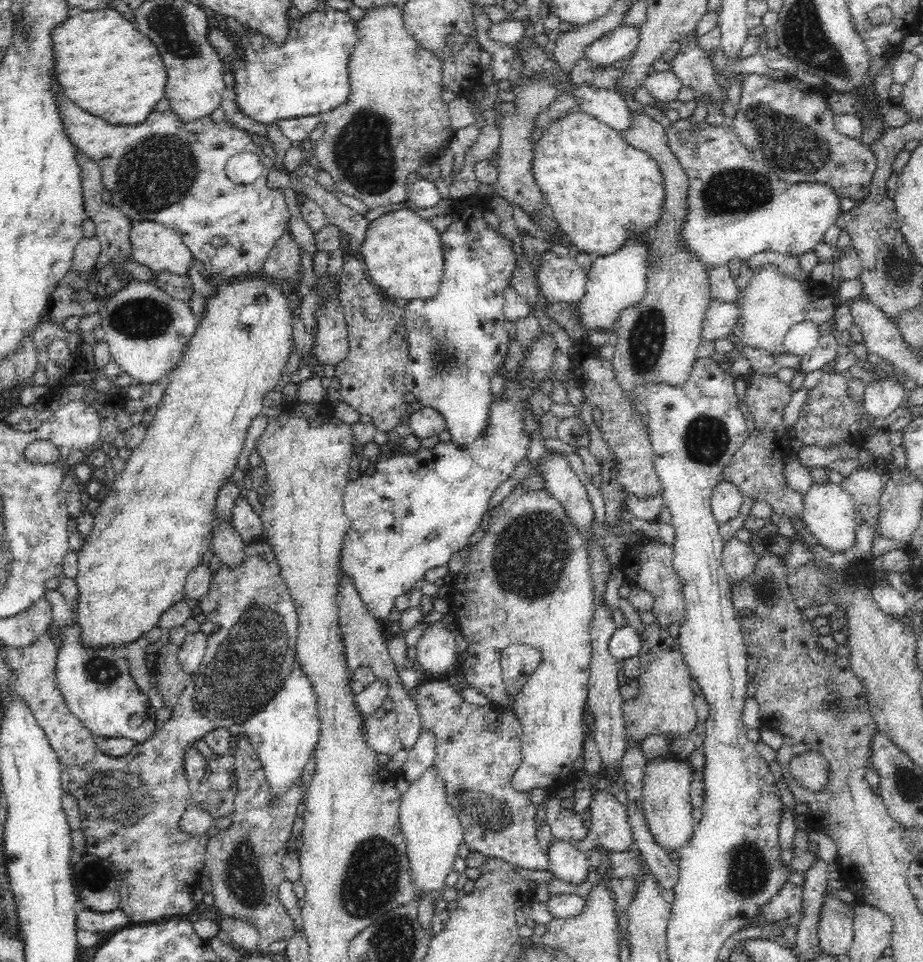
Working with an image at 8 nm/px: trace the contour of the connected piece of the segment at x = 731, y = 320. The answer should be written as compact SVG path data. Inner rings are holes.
M712 300L707 308L701 330L701 338L704 340L718 340L726 338L737 330L737 320L741 315L741 305L734 303L722 303Z

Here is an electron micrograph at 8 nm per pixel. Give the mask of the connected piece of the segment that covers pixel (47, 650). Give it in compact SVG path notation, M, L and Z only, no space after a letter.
M262 539L246 546L245 558L240 567L230 568L222 564L222 568L214 573L216 576L211 580L210 592L206 596L200 596L197 602L200 608L210 608L210 612L206 610L206 619L216 625L214 632L208 635L202 664L194 674L189 675L187 685L176 706L172 708L171 718L161 723L152 738L135 743L133 749L124 756L113 757L104 754L97 747L96 736L70 712L59 689L55 675L56 657L59 646L63 644L60 641L60 630L74 622L72 601L58 589L47 589L43 597L52 605L53 622L50 630L30 646L6 648L7 666L11 666L14 674L11 690L18 691L19 697L27 702L38 726L44 730L58 755L63 791L76 798L82 811L81 830L86 838L86 850L98 858L106 858L118 869L121 878L119 907L128 914L128 920L132 924L161 922L172 917L183 918L196 911L197 904L192 901L192 894L198 888L198 880L203 873L210 837L207 833L192 835L179 829L180 817L193 802L193 786L183 769L185 750L210 730L228 728L232 724L242 726L244 721L264 708L280 690L284 678L292 670L295 658L298 613L270 542Z

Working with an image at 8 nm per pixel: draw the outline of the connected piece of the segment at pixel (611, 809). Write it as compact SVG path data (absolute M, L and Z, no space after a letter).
M606 788L598 789L589 804L592 816L587 835L574 847L582 852L594 846L624 852L634 848L633 830L628 822L627 806L620 803Z

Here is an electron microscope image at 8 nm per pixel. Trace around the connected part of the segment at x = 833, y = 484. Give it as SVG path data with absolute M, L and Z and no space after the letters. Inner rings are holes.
M837 477L822 484L812 482L810 490L804 494L803 523L818 545L835 551L838 555L844 555L846 550L855 545L856 531L860 521L856 506L853 504L853 497L841 488Z

